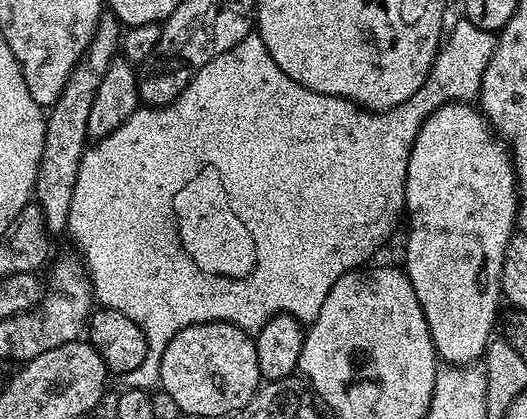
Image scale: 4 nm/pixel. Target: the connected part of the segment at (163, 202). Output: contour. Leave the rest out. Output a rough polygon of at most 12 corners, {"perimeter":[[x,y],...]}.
{"perimeter":[[446,30],[368,111],[258,32],[81,159],[94,300],[159,385],[177,331],[315,321],[478,98]]}

